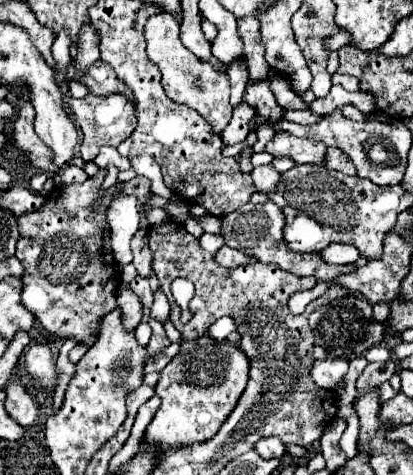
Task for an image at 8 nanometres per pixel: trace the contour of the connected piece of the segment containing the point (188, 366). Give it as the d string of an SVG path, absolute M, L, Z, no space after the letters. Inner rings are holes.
M208 335L182 341L180 347L180 355L160 371L156 395L162 399L162 407L146 427L144 439L148 445L182 447L212 439L234 411L248 383L250 361L246 361L246 355L238 347L214 341Z

